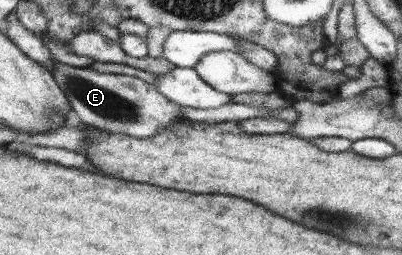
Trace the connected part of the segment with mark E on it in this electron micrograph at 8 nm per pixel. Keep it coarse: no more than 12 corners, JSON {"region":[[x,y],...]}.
{"region":[[48,71],[84,125],[146,138],[183,118],[136,77]]}

